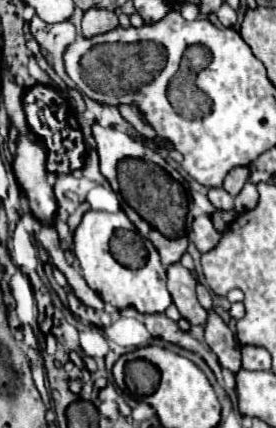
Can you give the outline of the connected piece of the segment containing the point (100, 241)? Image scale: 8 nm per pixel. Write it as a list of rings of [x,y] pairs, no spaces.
[[[90,210],[90,212],[84,214],[80,226],[74,232],[74,254],[78,258],[78,264],[80,264],[80,270],[82,270],[82,278],[88,282],[88,286],[104,302],[116,306],[118,310],[134,306],[138,312],[144,312],[144,314],[160,314],[172,304],[172,296],[166,290],[166,270],[160,264],[158,252],[150,250],[148,266],[138,268],[138,270],[130,270],[130,268],[118,264],[112,258],[112,254],[110,254],[110,244],[108,242],[110,242],[112,234],[120,228],[122,223],[124,229],[136,229],[124,212],[110,214],[110,212]]]

